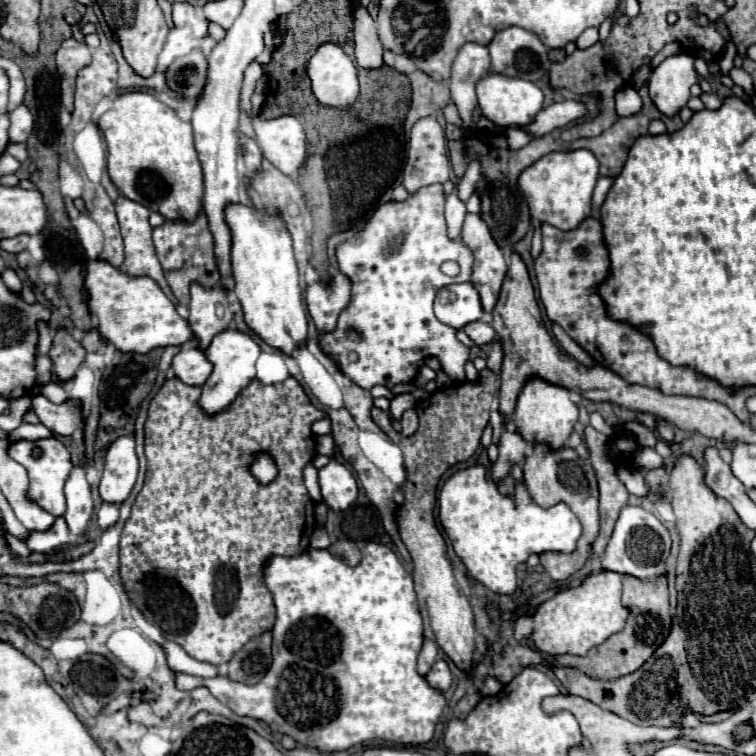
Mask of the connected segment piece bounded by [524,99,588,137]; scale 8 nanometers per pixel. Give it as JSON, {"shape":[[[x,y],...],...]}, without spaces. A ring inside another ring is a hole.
{"shape":[[[564,99],[564,101],[552,103],[550,107],[544,107],[536,115],[536,121],[532,125],[526,125],[524,129],[528,133],[532,133],[534,137],[542,137],[544,133],[550,133],[550,131],[554,131],[558,127],[564,127],[564,125],[576,121],[576,119],[586,117],[586,115],[588,115],[586,103]]]}

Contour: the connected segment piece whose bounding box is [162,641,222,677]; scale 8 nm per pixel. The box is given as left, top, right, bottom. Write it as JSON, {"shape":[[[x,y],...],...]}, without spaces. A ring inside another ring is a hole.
{"shape":[[[166,641],[162,645],[164,653],[166,653],[166,661],[170,665],[172,671],[182,671],[182,673],[192,673],[192,675],[200,675],[200,677],[216,677],[222,675],[222,671],[216,665],[210,663],[200,663],[196,659],[192,659],[180,645]]]}

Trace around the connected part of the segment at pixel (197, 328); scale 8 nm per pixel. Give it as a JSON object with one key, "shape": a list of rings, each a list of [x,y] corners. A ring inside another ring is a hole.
{"shape":[[[198,283],[190,285],[190,315],[188,325],[198,339],[198,347],[206,349],[216,333],[228,329],[232,311],[228,307],[228,293],[224,289],[204,289]]]}

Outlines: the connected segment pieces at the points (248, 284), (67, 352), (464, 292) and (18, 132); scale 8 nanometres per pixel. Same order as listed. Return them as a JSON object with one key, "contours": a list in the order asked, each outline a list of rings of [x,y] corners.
{"contours":[[[[228,205],[226,221],[232,231],[234,293],[242,305],[244,321],[264,343],[290,355],[294,349],[306,345],[308,335],[292,239],[278,215],[268,215],[252,205]]],[[[58,329],[50,347],[50,359],[52,359],[52,371],[58,377],[58,381],[68,381],[74,377],[76,369],[84,361],[84,347],[72,339],[64,329]]],[[[454,283],[442,287],[436,293],[434,315],[442,323],[460,329],[466,323],[478,321],[484,315],[484,309],[480,303],[480,295],[470,283]]],[[[24,105],[16,107],[10,113],[10,129],[8,129],[8,137],[10,143],[24,143],[28,139],[28,135],[32,133],[34,127],[34,117],[28,109],[24,109]]]]}

